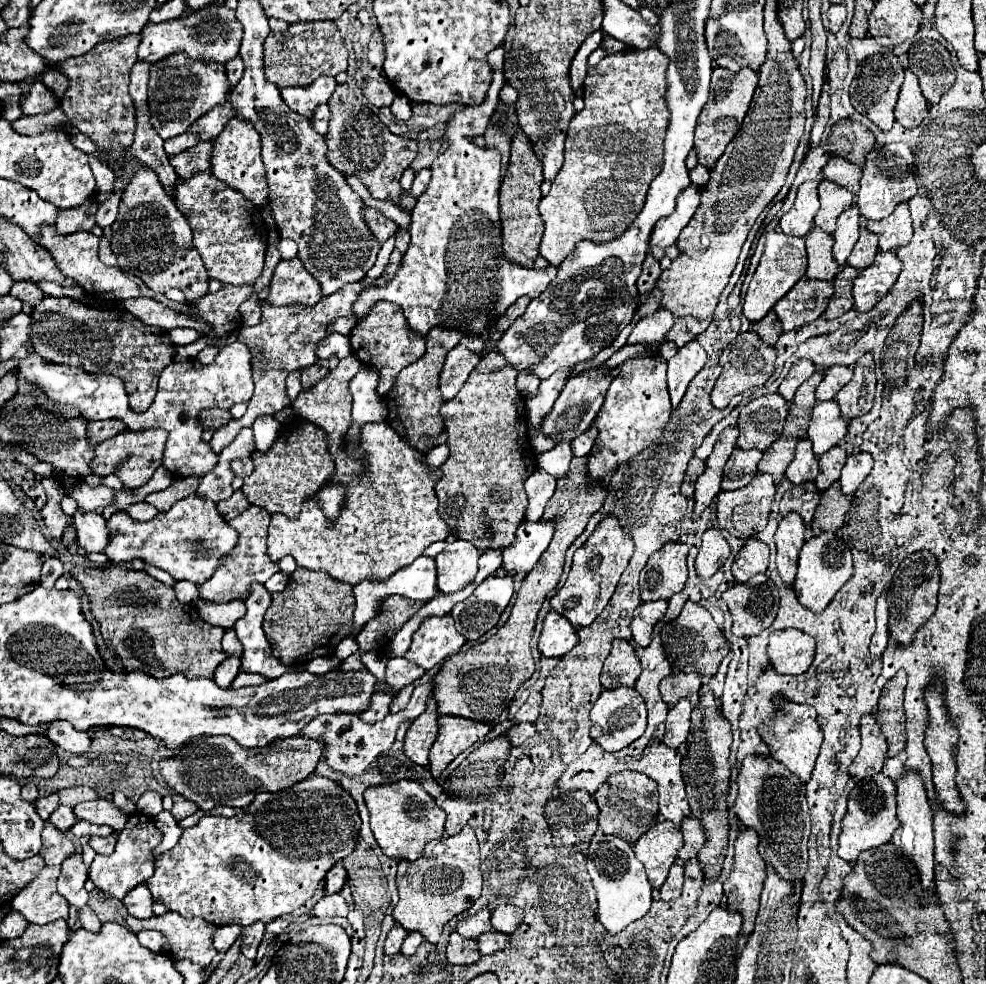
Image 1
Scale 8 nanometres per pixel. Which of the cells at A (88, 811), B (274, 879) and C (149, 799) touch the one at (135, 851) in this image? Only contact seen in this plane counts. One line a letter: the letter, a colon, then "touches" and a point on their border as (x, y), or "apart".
A: touches (124, 825)
B: touches (153, 870)
C: touches (144, 814)

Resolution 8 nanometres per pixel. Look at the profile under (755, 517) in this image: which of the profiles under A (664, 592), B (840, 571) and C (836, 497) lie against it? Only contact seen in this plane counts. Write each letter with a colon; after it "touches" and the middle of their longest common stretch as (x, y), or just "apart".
A: apart
B: apart
C: apart

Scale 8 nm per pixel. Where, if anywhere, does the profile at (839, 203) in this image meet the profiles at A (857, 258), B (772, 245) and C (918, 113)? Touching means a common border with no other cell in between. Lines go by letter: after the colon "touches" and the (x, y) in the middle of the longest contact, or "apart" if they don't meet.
A: apart
B: apart
C: apart

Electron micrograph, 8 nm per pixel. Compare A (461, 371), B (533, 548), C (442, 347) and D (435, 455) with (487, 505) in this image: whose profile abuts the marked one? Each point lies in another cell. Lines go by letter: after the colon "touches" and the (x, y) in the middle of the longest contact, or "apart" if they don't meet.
A: touches (465, 381)
B: touches (514, 534)
C: touches (440, 415)
D: touches (446, 458)

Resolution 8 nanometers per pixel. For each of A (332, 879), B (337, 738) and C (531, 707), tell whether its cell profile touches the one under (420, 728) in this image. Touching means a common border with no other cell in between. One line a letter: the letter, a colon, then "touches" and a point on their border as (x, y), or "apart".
A: apart
B: touches (424, 708)
C: apart

